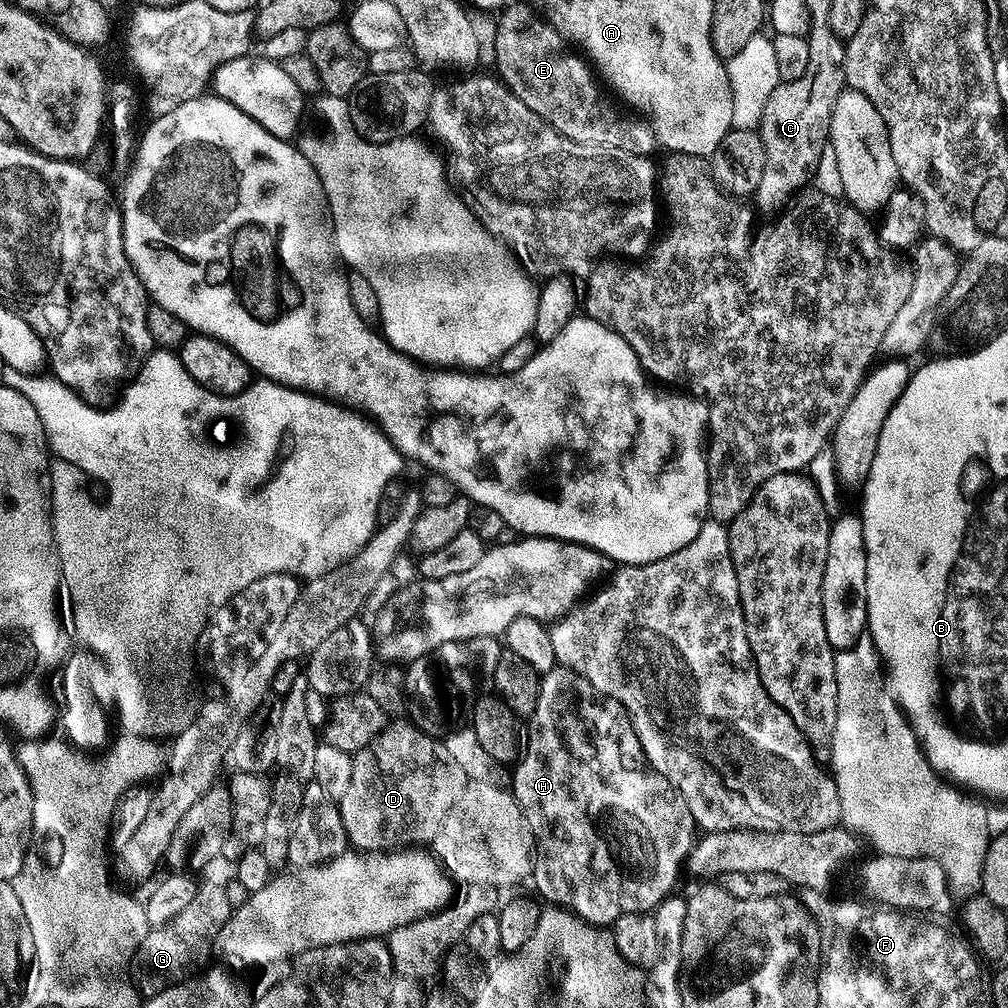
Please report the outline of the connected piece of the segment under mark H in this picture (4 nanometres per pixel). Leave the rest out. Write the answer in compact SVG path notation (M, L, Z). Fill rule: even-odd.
M557 666L540 676L536 709L532 716L527 717L526 724L528 724L528 736L526 732L522 740L522 751L514 764L516 769L512 772L510 791L518 802L520 812L524 816L524 827L530 837L531 883L536 883L537 890L549 900L547 902L549 905L571 910L584 923L591 926L610 926L622 914L651 913L675 889L672 887L680 876L680 868L682 872L685 867L688 852L692 849L694 837L698 832L696 819L690 814L690 806L686 806L686 798L682 798L680 791L666 778L662 778L662 774L652 769L648 759L644 757L632 719L622 706L622 702L602 694L589 680L582 678L574 670Z

